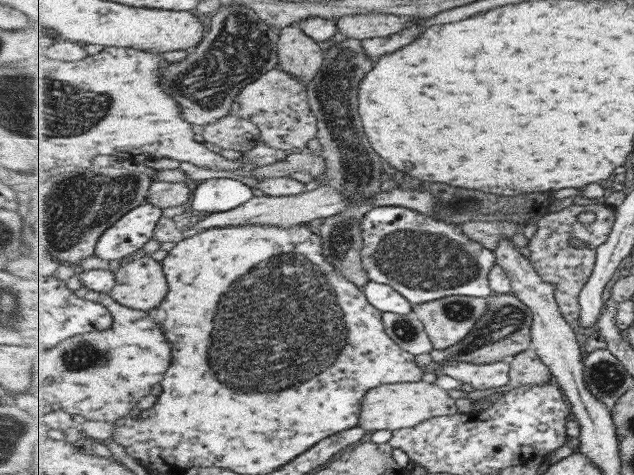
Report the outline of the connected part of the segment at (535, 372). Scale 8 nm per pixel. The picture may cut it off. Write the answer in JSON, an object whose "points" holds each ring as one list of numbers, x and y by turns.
{"points":[[534,348,516,354,508,361,508,364,510,364,511,378,506,386,490,388,490,390,472,390,466,394,465,398,474,401,494,392,508,392,527,384,546,384,552,380,551,368,544,364]]}

